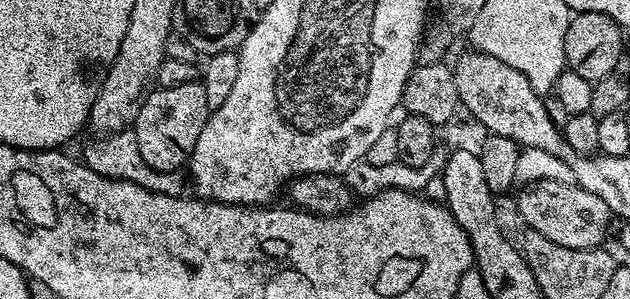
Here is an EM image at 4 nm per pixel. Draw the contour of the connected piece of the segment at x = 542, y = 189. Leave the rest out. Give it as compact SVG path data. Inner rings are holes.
M538 180L527 185L528 189L516 200L516 208L531 231L558 242L558 246L570 246L570 250L599 248L608 236L610 213L606 202L598 194L564 180Z

